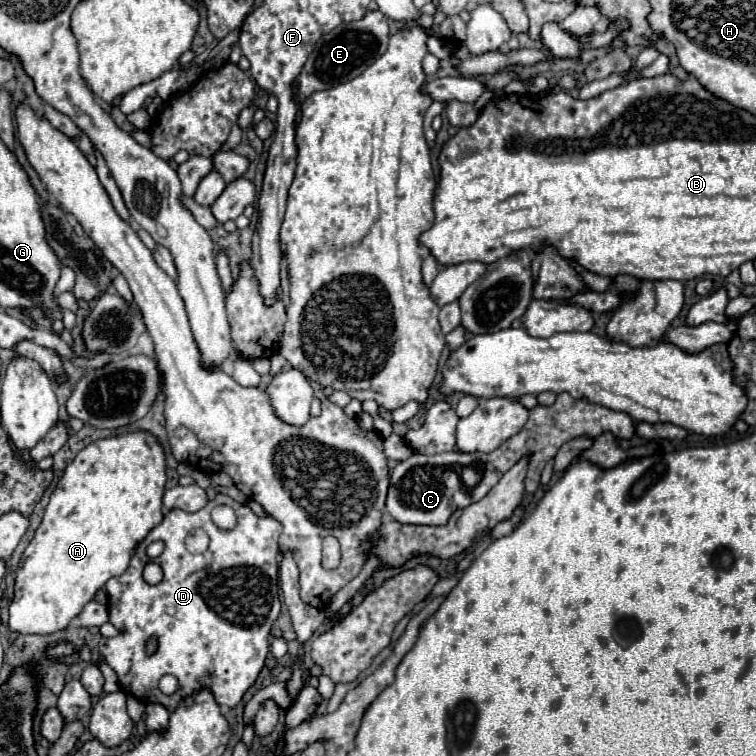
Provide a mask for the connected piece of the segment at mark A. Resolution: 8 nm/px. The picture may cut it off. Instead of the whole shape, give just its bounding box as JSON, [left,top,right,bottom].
[9,431,167,633]

